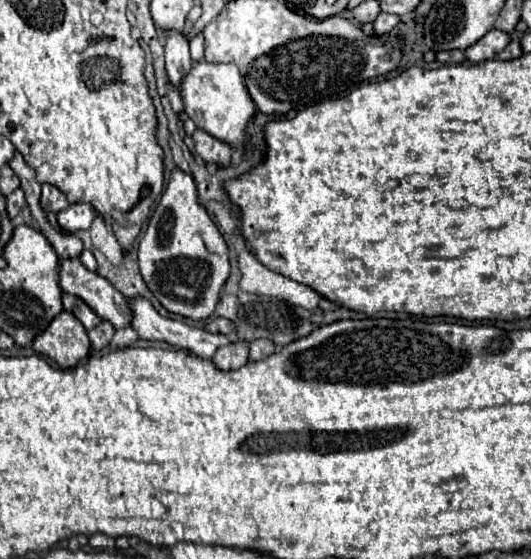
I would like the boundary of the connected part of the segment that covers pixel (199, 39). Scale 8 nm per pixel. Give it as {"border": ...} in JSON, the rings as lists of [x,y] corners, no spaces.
{"border":[[[197,33],[191,37],[191,59],[193,61],[203,59],[203,33]]]}

